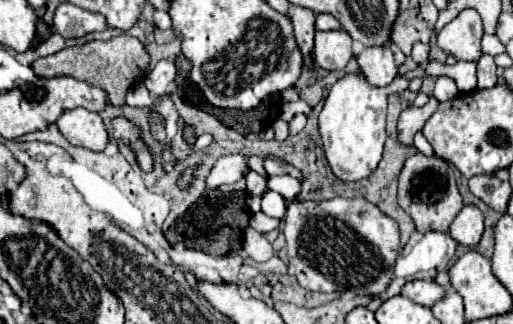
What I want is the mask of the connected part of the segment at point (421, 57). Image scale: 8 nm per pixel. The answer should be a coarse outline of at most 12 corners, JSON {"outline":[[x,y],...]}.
{"outline":[[418,42],[412,48],[412,60],[428,64],[430,46]]}

